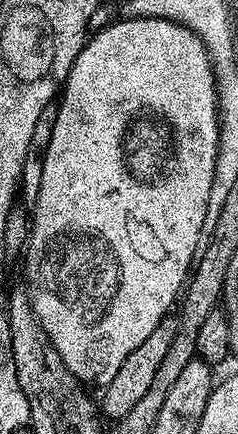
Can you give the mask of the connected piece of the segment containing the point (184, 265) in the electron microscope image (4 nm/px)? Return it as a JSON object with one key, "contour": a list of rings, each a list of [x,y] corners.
{"contour":[[[118,18],[116,22],[103,28],[98,35],[90,34],[86,38],[85,46],[75,57],[69,74],[64,76],[59,102],[55,107],[57,116],[53,121],[51,139],[43,161],[43,181],[39,185],[39,197],[31,204],[29,238],[23,248],[24,282],[27,284],[29,300],[33,302],[35,317],[39,317],[51,345],[55,345],[69,372],[80,379],[82,384],[94,383],[97,389],[104,389],[111,377],[119,373],[119,368],[123,361],[127,361],[128,355],[142,341],[147,341],[151,333],[155,333],[155,329],[172,312],[169,310],[172,309],[173,302],[175,307],[186,286],[202,242],[201,226],[205,223],[205,215],[210,214],[209,194],[215,173],[221,124],[217,113],[217,77],[213,74],[213,60],[203,41],[199,41],[191,29],[182,23],[162,19]]]}

